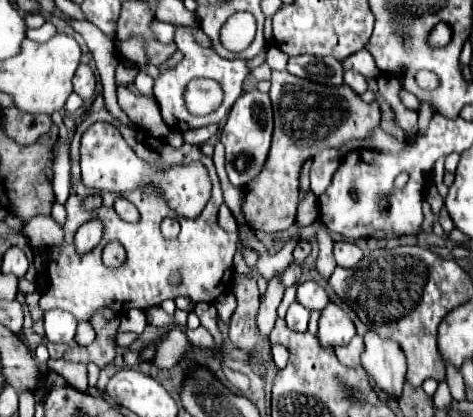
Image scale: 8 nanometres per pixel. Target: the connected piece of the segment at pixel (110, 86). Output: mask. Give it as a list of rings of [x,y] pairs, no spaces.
[[[68,21],[86,41],[88,49],[94,55],[96,61],[96,69],[100,73],[100,81],[104,85],[104,99],[106,99],[106,107],[108,111],[122,123],[130,123],[134,125],[130,119],[126,119],[126,113],[118,107],[116,103],[116,85],[114,85],[114,67],[118,65],[116,61],[116,51],[114,51],[114,41],[112,37],[104,35],[98,27],[94,27],[90,21]]]

